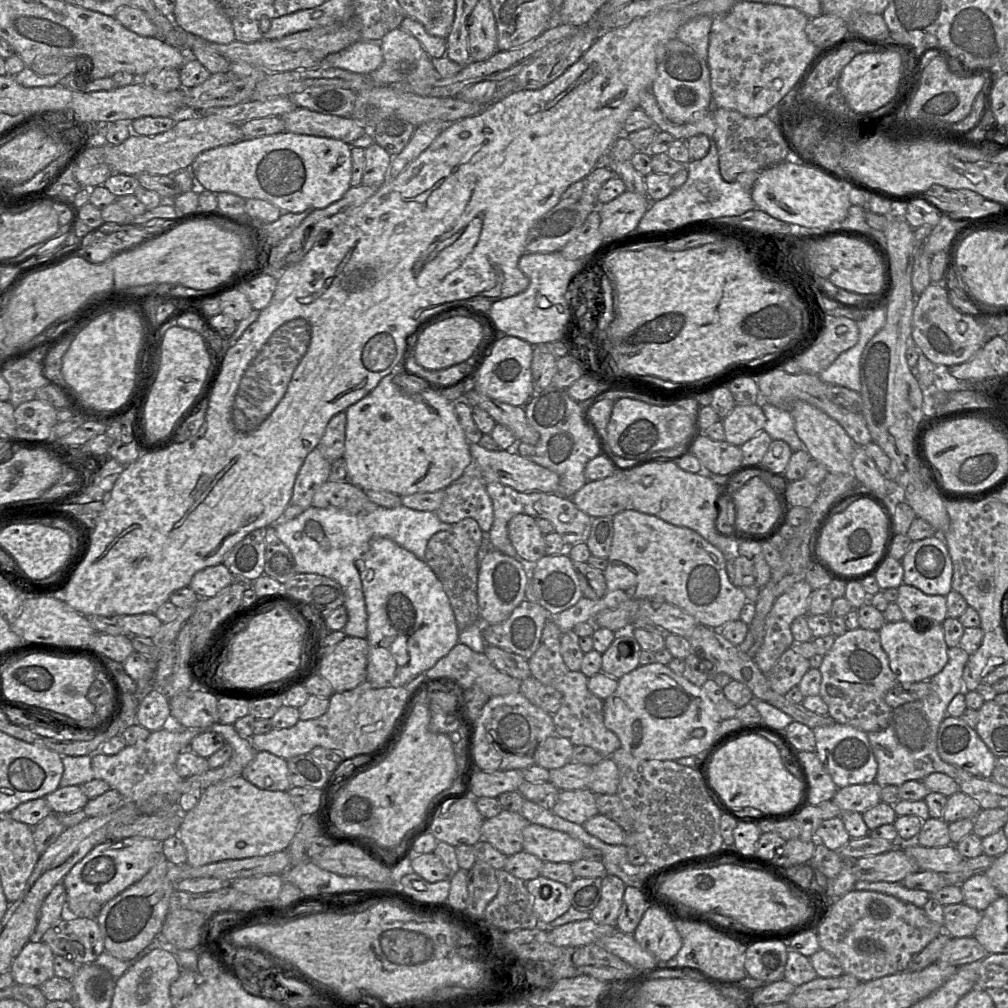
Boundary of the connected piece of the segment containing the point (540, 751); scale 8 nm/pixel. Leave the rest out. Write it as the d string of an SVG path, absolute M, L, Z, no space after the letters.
M556 734L539 744L534 754L535 764L547 770L558 769L571 762L574 745Z

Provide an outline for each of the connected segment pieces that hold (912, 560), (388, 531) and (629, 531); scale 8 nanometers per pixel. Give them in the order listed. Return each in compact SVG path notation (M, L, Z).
M941 535L912 541L901 563L904 584L928 595L946 596L952 590L953 564Z
M401 505L396 508L379 506L366 515L353 515L335 507L310 506L289 521L269 526L275 527L277 536L292 553L296 573L316 573L334 579L342 586L343 605L348 615L342 631L346 636L366 639L367 613L355 562L367 550L370 541L373 538L388 538L424 561L429 539L439 531L451 531L453 524L442 522L434 511L417 511Z
M634 509L623 510L615 514L612 519L614 534L608 565L603 571L607 585L606 593L596 600L582 596L574 606L551 616L562 633L573 630L579 623L591 622L600 611L615 608L629 600L644 598L673 604L691 615L697 624L712 629L720 629L726 623L740 619L740 612L747 598L741 587L733 585L730 581L725 557L717 547L692 529L672 525L654 515Z

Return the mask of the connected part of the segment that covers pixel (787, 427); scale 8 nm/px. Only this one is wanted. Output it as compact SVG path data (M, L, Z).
M766 401L759 404L765 414L766 423L764 431L767 432L773 440L782 440L786 442L793 452L806 451L806 446L798 437L794 420L787 409L780 409Z

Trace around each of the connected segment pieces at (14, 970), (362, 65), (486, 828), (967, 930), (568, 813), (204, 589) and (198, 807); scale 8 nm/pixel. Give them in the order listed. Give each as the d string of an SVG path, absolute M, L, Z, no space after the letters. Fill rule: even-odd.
M31 940L14 959L10 973L14 982L20 985L40 987L54 974L54 953L41 940Z
M360 40L337 53L328 55L321 65L370 74L383 62L379 42Z
M502 810L498 815L484 819L481 840L511 856L523 851L523 830L527 824L528 821L518 812Z
M964 904L943 907L943 929L951 938L973 937L982 918L982 912Z
M588 788L561 790L552 813L572 823L583 825L599 814L596 795Z
M223 564L206 567L196 572L188 587L190 587L199 598L215 596L221 589L231 584L232 573Z
M238 775L202 791L198 803L182 813L178 836L186 850L186 864L199 867L283 851L295 836L300 817L288 792L260 789Z

